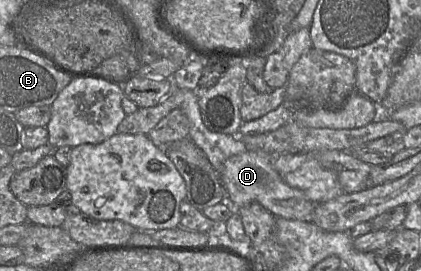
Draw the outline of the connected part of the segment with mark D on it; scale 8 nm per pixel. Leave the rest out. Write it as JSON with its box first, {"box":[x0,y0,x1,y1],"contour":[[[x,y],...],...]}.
{"box":[219,151,315,222],"contour":[[[246,151],[227,159],[219,171],[226,200],[234,207],[257,202],[277,217],[311,222],[315,204],[302,191],[289,186],[274,169],[272,157],[255,151]]]}

